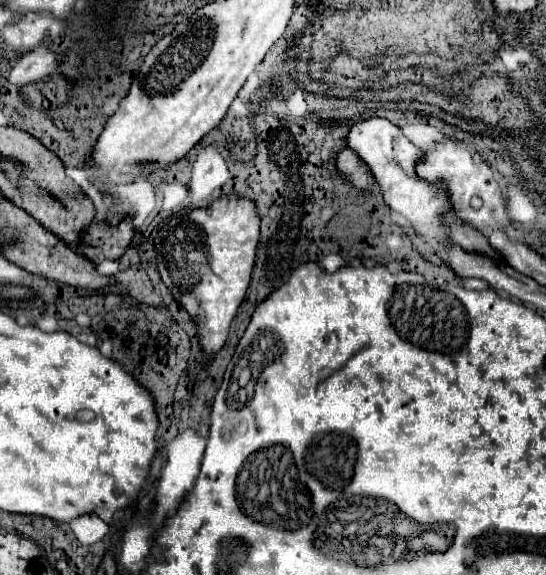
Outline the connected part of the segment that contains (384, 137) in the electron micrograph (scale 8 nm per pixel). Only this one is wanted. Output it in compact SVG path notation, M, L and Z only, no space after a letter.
M385 118L363 120L351 128L347 142L349 148L357 152L369 166L387 206L405 216L421 238L425 238L431 244L455 244L467 252L477 252L495 262L503 262L503 258L491 248L491 244L481 232L477 232L475 228L471 228L469 224L465 224L455 216L445 184L443 182L431 184L417 176L415 166L423 158L423 152L395 124L391 124Z

